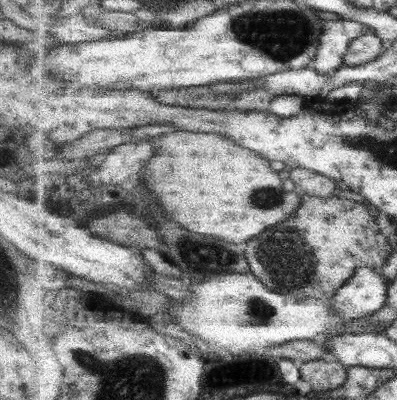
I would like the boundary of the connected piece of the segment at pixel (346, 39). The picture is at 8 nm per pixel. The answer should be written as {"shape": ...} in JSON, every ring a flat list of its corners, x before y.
{"shape":[[325,20,319,36,319,47,311,67,329,75,344,65,344,57,354,39,371,29,353,20]]}

